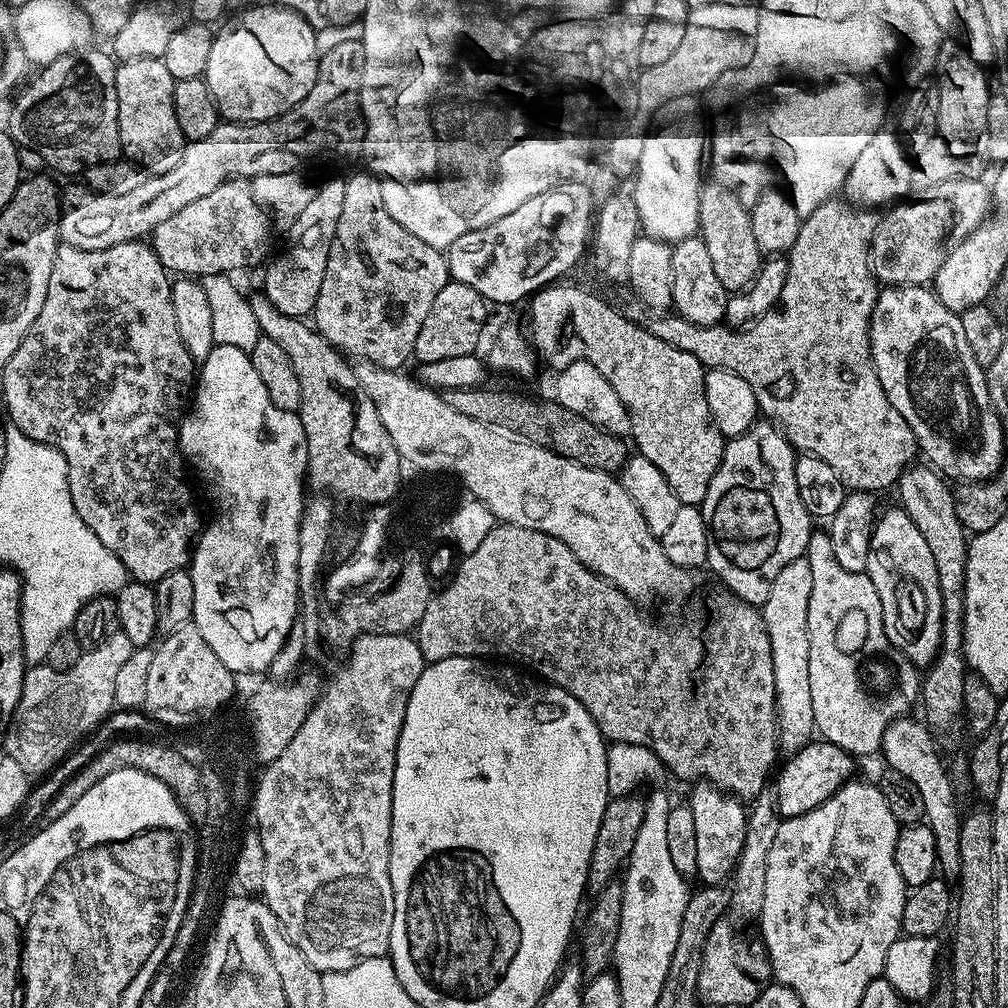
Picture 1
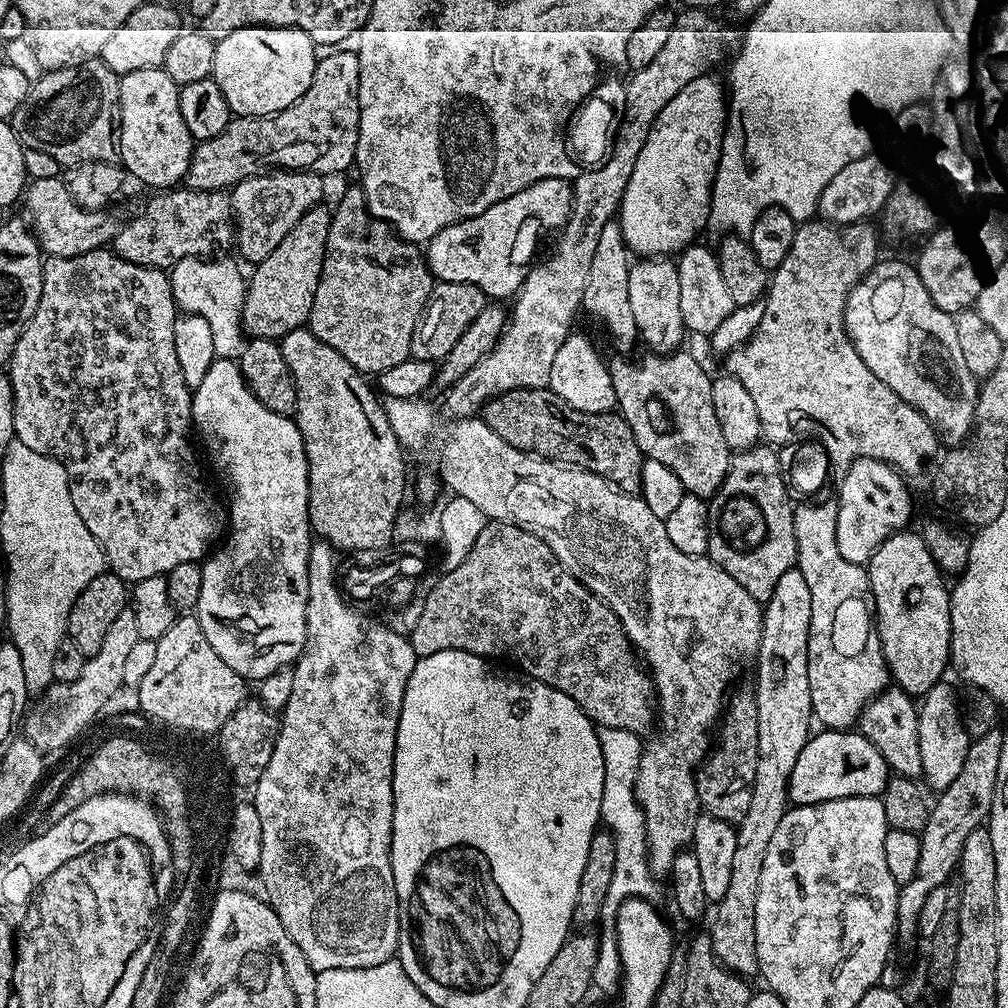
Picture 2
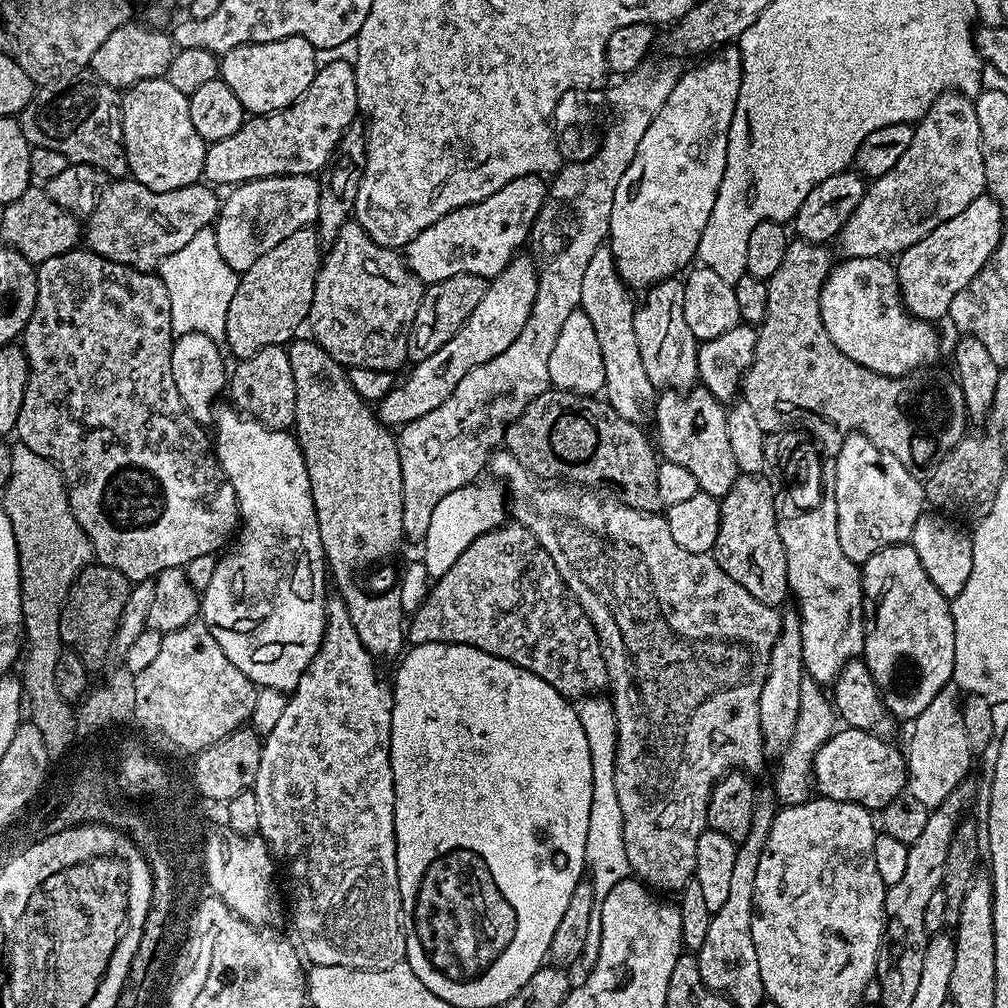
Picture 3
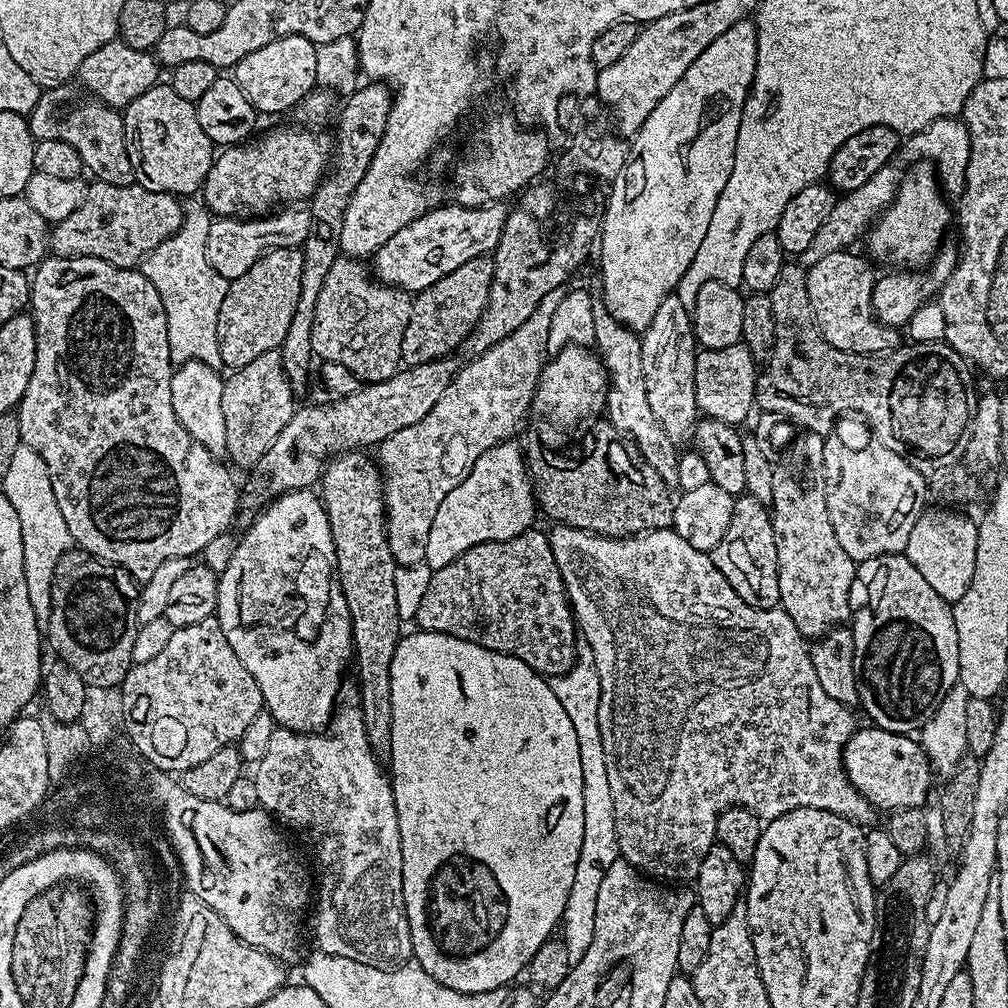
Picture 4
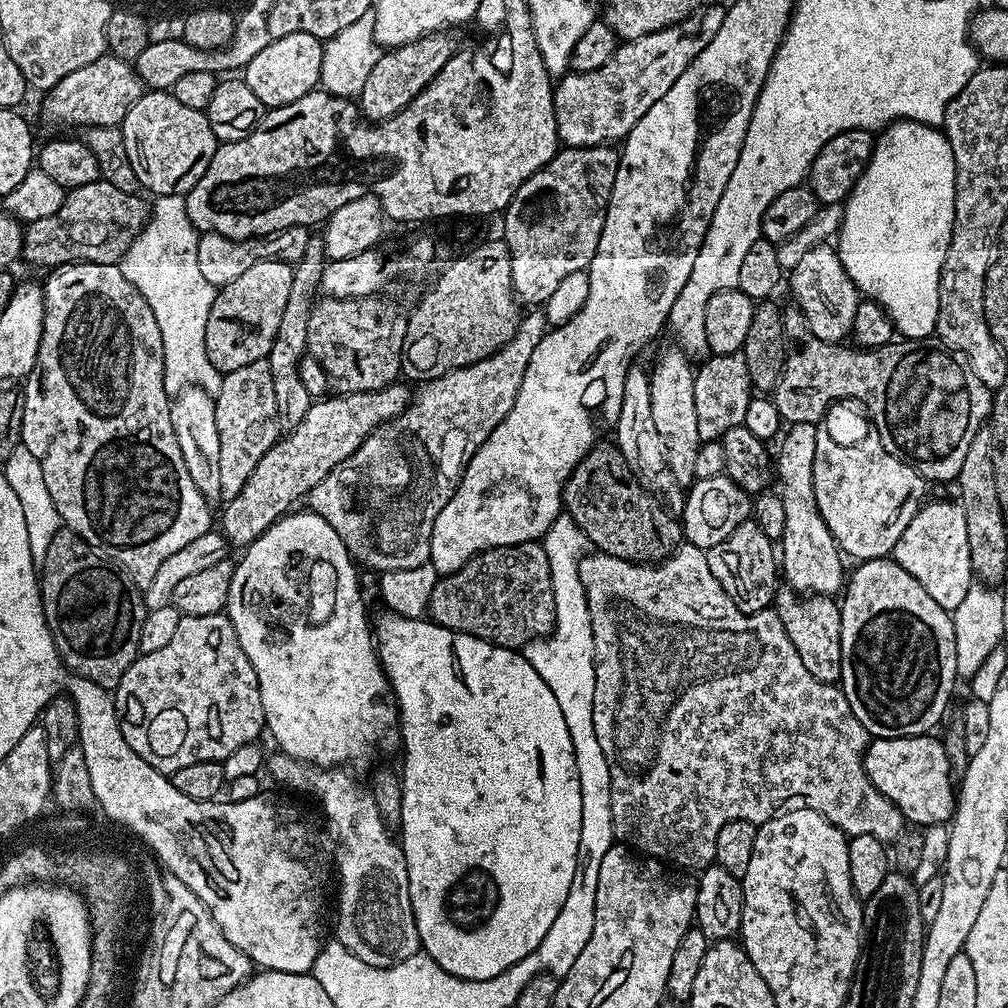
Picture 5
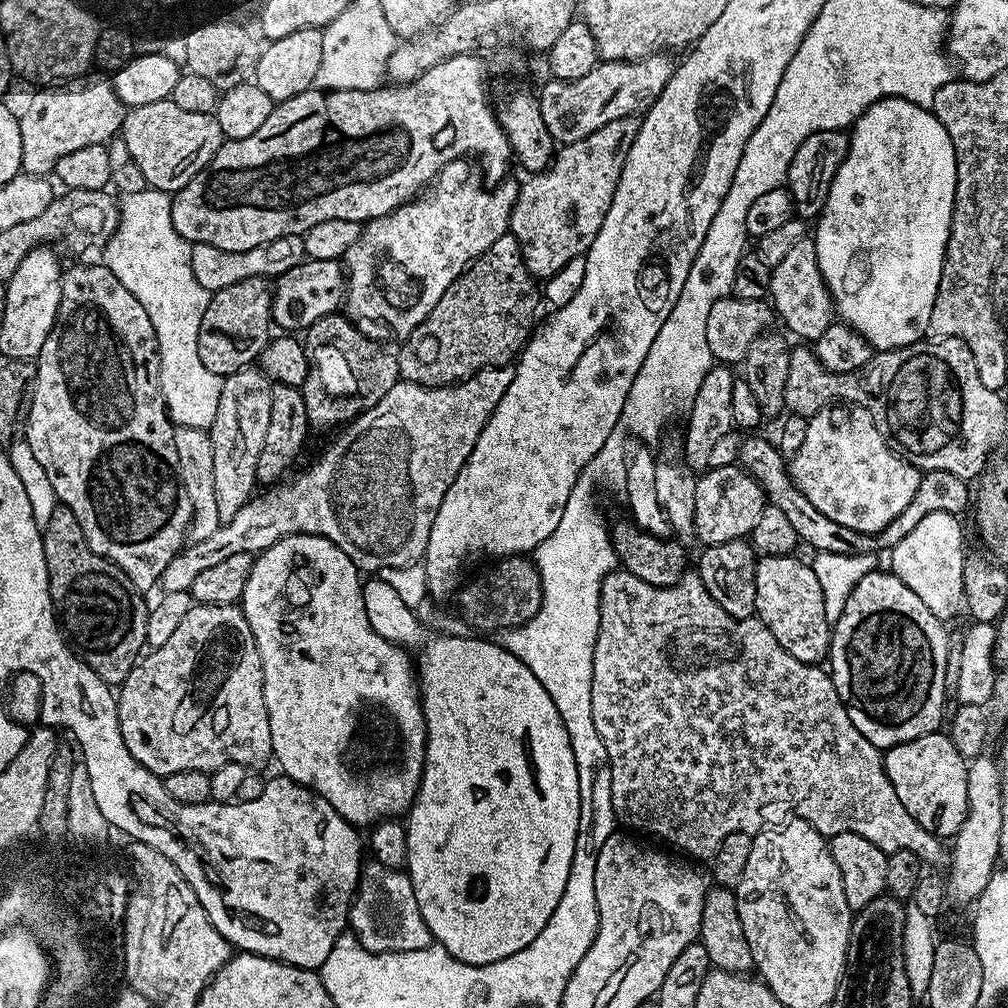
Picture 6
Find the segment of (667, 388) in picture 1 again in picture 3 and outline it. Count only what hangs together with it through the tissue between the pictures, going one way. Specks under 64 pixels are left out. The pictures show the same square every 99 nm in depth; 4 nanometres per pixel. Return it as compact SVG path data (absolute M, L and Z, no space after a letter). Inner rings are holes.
M693 386L683 394L676 390L664 390L655 397L654 413L656 412L656 436L654 432L654 444L658 449L659 455L663 457L664 460L669 460L670 462L678 462L678 466L686 466L686 470L690 470L690 474L694 474L694 478L698 482L700 491L715 496L717 498L723 498L729 490L734 486L734 482L741 475L740 467L738 462L734 458L734 450L730 448L730 437L726 434L726 418L728 413L726 411L725 405L721 401L714 398L714 394L710 394L710 390L706 390L703 386Z

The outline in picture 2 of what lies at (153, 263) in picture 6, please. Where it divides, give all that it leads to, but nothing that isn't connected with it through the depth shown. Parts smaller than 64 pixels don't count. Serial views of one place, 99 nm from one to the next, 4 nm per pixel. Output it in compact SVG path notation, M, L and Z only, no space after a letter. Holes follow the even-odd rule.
M187 256L182 258L179 262L174 265L170 270L170 279L172 282L172 293L176 299L177 309L181 313L189 316L201 316L206 318L206 322L210 322L210 331L214 333L214 350L216 351L217 357L222 360L234 360L239 361L241 354L244 353L244 346L246 343L246 333L241 325L240 319L242 318L242 310L244 309L244 293L246 291L246 276L240 273L240 268L232 260L212 260L216 258L205 258L202 256Z

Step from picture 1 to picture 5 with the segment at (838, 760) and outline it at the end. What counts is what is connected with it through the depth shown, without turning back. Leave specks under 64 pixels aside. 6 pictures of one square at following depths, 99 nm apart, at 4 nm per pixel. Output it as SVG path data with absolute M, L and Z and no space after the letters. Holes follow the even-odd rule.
M935 735L873 739L864 751L864 769L873 786L898 806L909 825L947 825L951 821L958 792L946 753Z

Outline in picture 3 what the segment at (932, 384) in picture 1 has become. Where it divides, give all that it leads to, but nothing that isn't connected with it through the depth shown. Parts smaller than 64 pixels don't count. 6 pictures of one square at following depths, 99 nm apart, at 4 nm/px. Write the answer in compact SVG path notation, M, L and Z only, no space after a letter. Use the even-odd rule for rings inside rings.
M882 256L841 259L829 272L818 297L826 334L854 362L883 376L906 376L940 356L940 336L933 325L912 315L900 295L900 279L891 259Z

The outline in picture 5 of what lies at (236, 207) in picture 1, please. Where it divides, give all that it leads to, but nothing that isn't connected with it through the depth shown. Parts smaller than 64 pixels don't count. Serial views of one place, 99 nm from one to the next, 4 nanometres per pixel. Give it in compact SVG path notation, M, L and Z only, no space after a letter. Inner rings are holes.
M99 179L86 186L71 189L65 195L62 206L50 218L38 218L31 221L24 230L23 259L32 264L45 264L45 269L57 268L59 264L119 264L126 250L134 242L144 225L150 219L150 208L144 205L143 195L126 190L118 190L118 186L110 186L110 182Z

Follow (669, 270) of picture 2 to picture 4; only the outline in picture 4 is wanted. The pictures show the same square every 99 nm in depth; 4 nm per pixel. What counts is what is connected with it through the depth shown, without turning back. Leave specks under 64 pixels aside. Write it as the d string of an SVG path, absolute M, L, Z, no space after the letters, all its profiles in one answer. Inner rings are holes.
M675 294L666 297L662 306L658 306L650 326L643 329L640 342L646 393L655 418L675 442L681 442L687 436L689 439L698 423L694 386L698 345L695 331L692 329L689 305L682 303L680 297Z

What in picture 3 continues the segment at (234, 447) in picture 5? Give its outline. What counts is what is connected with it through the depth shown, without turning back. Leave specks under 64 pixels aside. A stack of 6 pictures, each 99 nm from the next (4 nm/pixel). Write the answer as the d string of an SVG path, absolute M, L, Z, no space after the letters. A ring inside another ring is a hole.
M279 344L266 346L235 366L237 368L230 372L231 403L267 428L291 429L296 422L296 387L287 351Z

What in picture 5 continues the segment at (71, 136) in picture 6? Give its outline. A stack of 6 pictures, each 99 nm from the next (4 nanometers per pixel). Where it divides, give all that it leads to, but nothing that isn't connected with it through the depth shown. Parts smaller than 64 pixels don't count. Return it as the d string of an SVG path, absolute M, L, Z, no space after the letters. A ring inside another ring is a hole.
M109 54L99 56L90 66L66 74L62 82L43 93L38 115L48 124L80 124L79 126L110 126L123 124L130 106L138 102L146 89L131 63Z

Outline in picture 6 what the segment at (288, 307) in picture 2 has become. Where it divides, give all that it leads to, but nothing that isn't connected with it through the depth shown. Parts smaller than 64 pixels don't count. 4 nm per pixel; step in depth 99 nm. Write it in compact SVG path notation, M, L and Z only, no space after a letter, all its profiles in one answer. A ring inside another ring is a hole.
M263 276L246 278L246 282L234 282L234 286L226 286L226 290L211 293L206 306L206 314L202 314L202 326L198 326L198 358L202 358L202 366L210 370L210 374L226 377L238 370L249 367L259 357L270 341L273 331L272 323L272 288Z

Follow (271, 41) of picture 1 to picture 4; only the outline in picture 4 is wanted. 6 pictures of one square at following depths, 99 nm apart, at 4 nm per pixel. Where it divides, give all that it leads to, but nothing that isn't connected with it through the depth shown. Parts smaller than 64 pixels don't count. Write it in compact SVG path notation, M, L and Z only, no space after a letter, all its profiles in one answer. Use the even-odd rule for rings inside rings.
M283 36L262 50L254 50L250 54L239 57L235 61L234 79L238 86L250 98L257 113L284 112L287 108L295 109L300 101L317 87L315 78L315 52L317 45L305 36Z

